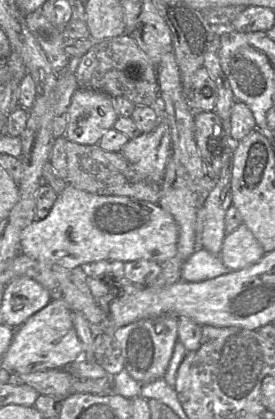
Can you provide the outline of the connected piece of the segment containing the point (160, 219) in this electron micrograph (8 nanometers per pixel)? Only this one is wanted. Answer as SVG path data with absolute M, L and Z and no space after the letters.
M68 184L61 194L58 195L54 205L48 215L41 220L35 219L26 226L20 234L20 252L41 262L58 264L66 268L85 267L93 262L101 260L116 260L123 263L135 260L151 260L157 263L163 263L175 256L177 252L178 227L170 213L165 211L159 204L154 204L127 196L101 196L92 194L73 187Z

